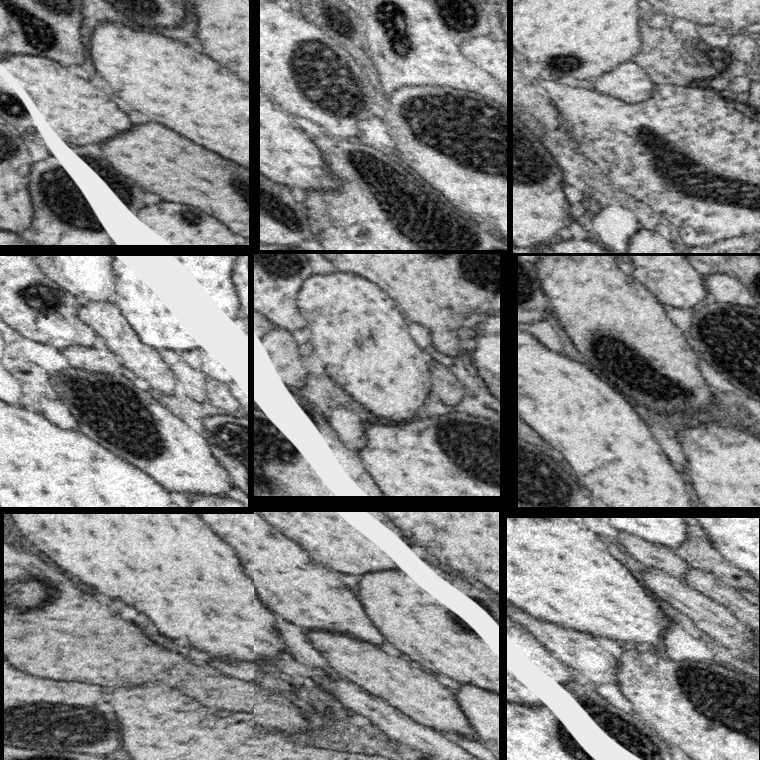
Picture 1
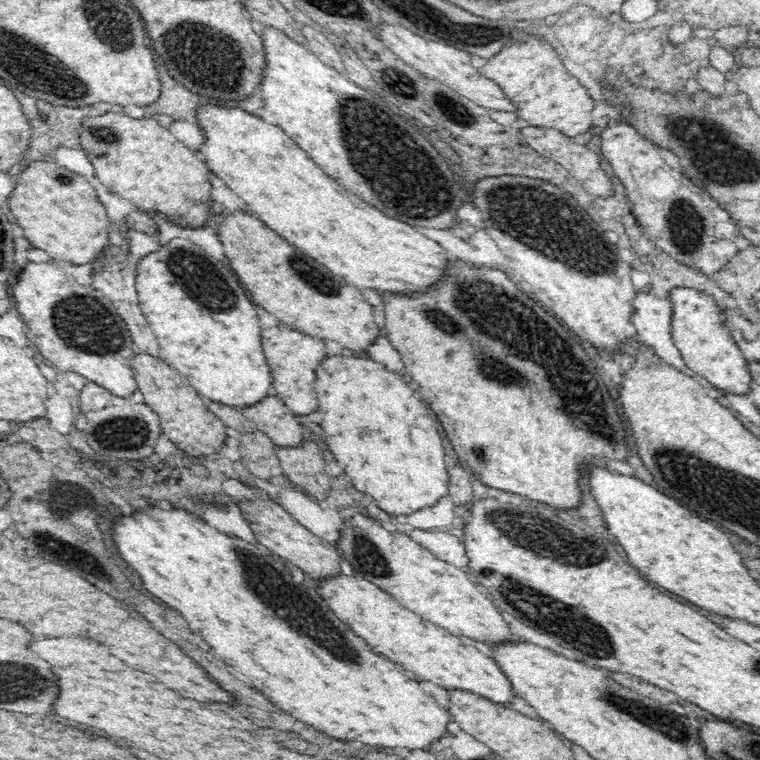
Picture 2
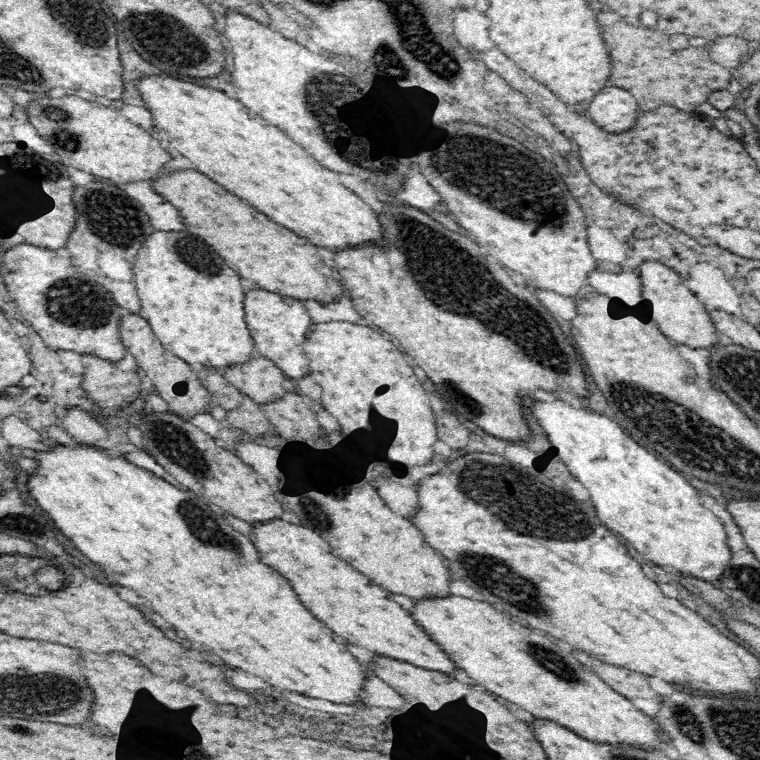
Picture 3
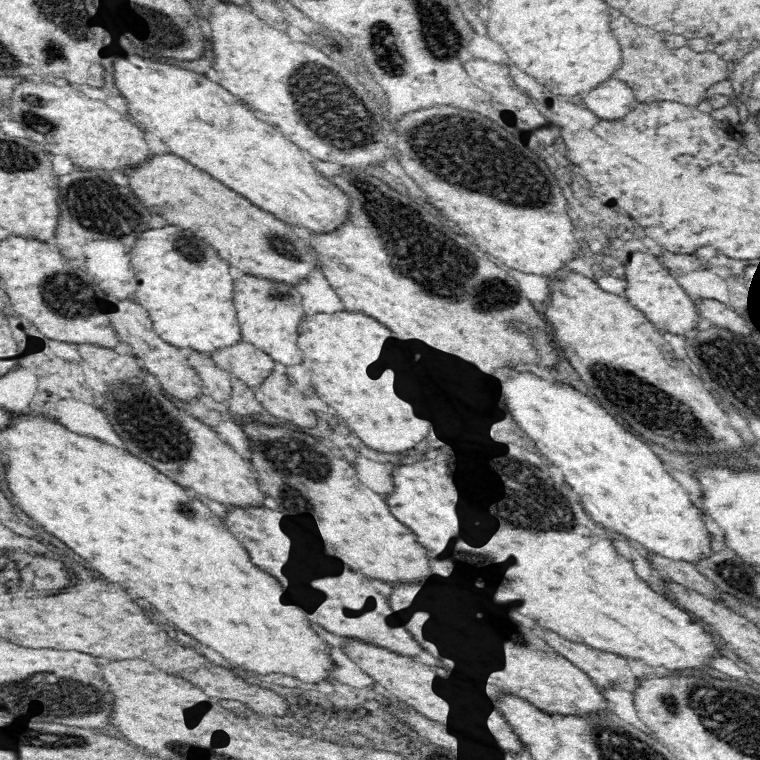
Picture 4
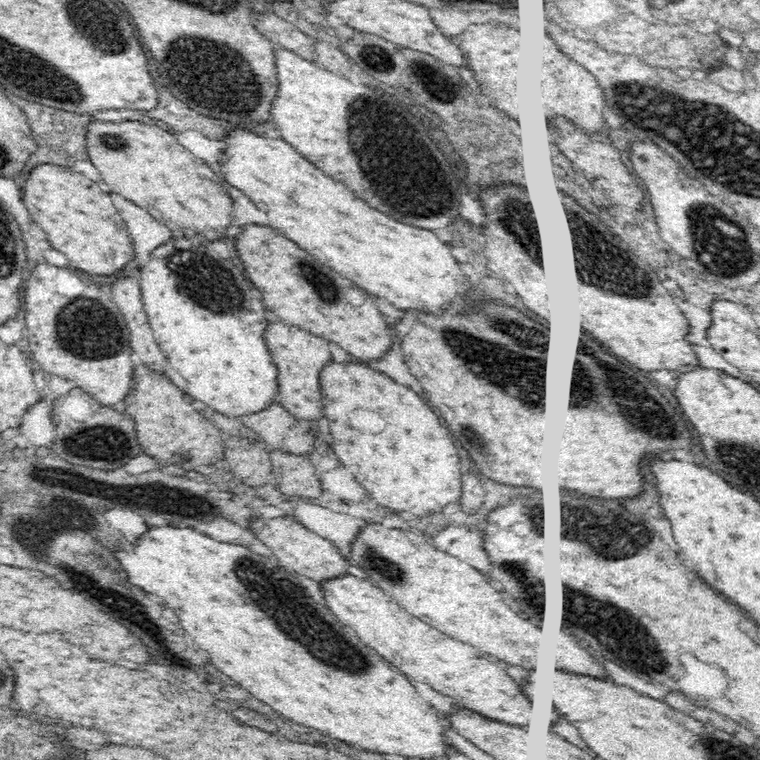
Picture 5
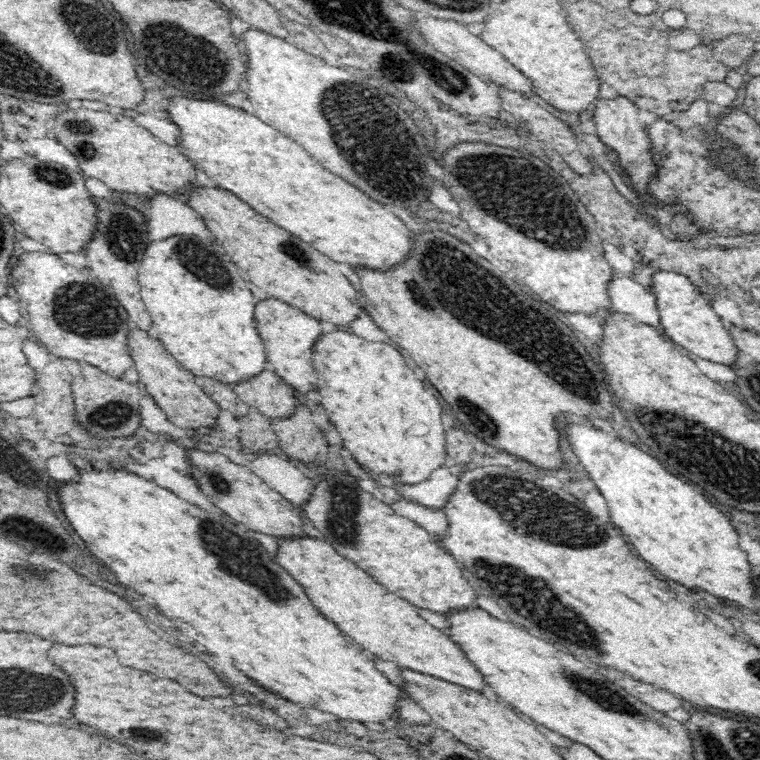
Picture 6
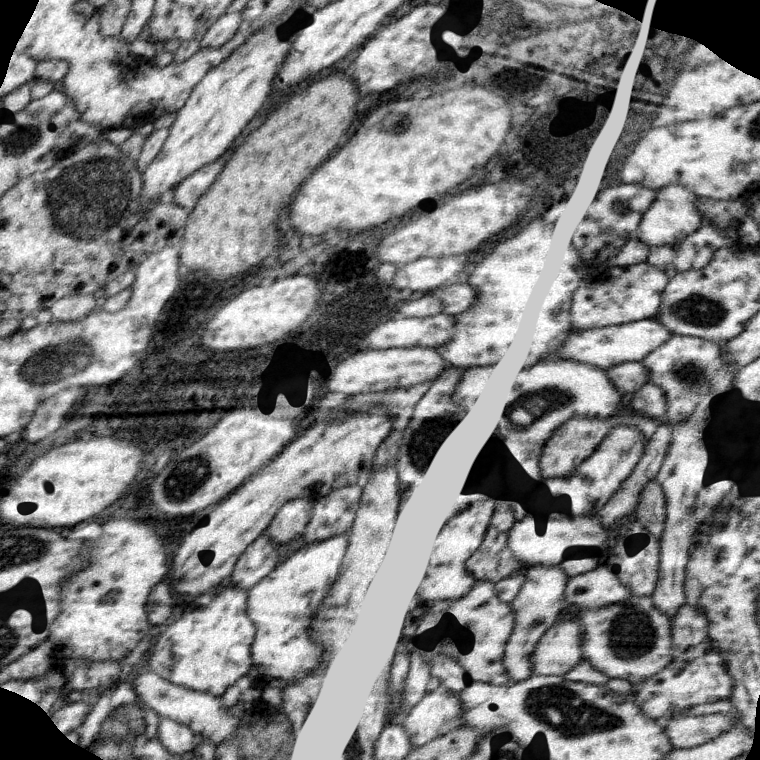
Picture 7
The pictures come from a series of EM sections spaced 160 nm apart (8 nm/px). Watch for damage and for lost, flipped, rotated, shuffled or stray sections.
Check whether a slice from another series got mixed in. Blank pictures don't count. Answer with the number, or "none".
7

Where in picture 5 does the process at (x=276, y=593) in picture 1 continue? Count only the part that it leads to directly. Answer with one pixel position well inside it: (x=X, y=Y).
(x=425, y=656)

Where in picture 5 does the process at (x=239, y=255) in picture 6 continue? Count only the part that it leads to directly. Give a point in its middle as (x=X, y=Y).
(x=302, y=291)

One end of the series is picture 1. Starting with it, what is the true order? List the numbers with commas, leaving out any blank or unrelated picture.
1, 4, 3, 6, 2, 5

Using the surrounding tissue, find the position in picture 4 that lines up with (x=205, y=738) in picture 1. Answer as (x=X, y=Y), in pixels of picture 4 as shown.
(x=208, y=724)

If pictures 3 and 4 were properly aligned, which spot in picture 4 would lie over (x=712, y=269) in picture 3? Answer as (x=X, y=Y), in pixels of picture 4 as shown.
(x=712, y=269)

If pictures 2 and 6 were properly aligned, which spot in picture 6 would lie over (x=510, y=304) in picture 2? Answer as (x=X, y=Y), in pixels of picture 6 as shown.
(x=505, y=302)

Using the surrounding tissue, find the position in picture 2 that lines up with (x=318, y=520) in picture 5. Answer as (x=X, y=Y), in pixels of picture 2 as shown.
(x=328, y=531)

